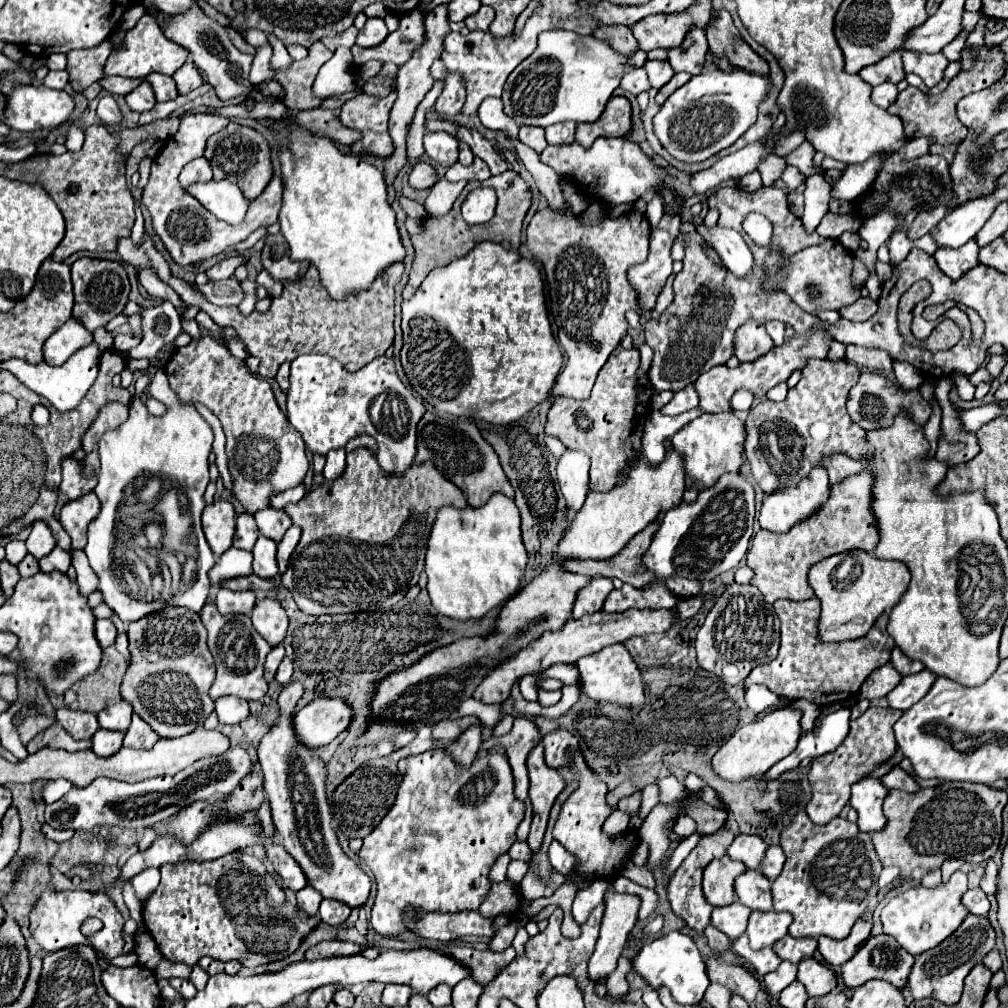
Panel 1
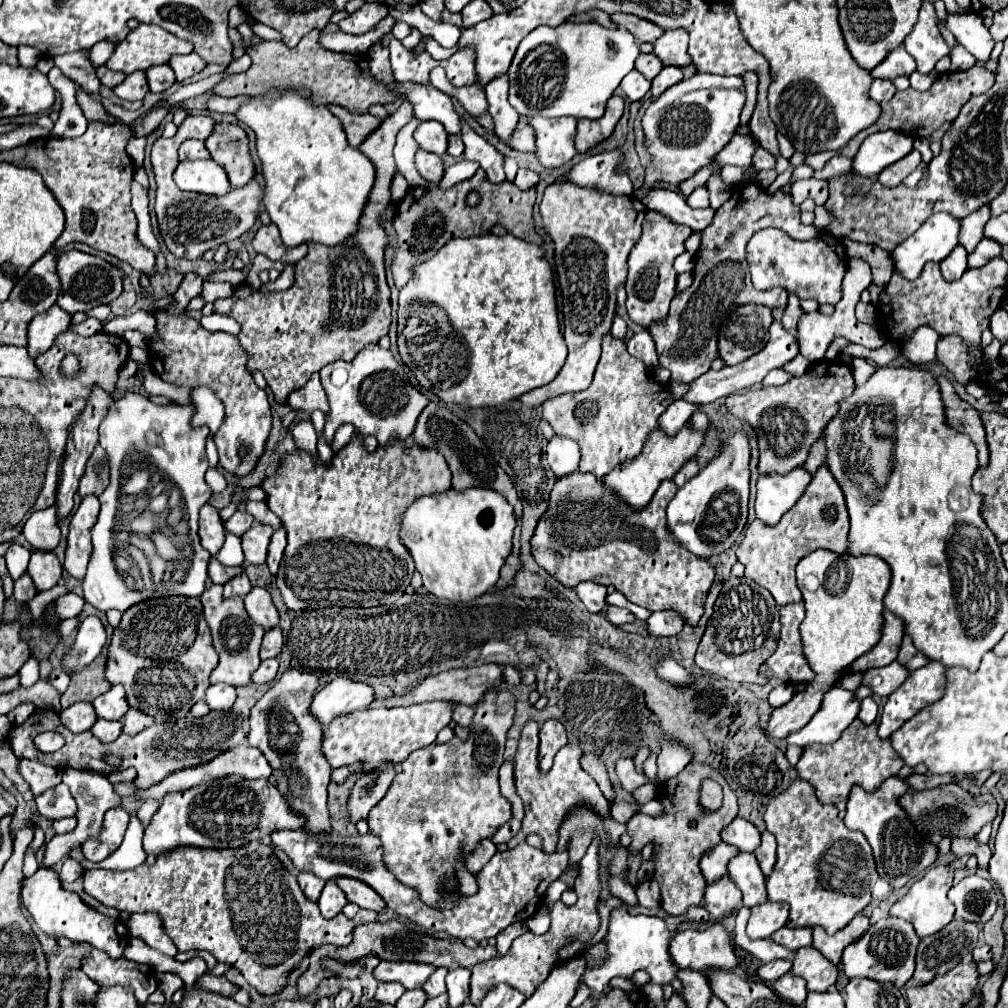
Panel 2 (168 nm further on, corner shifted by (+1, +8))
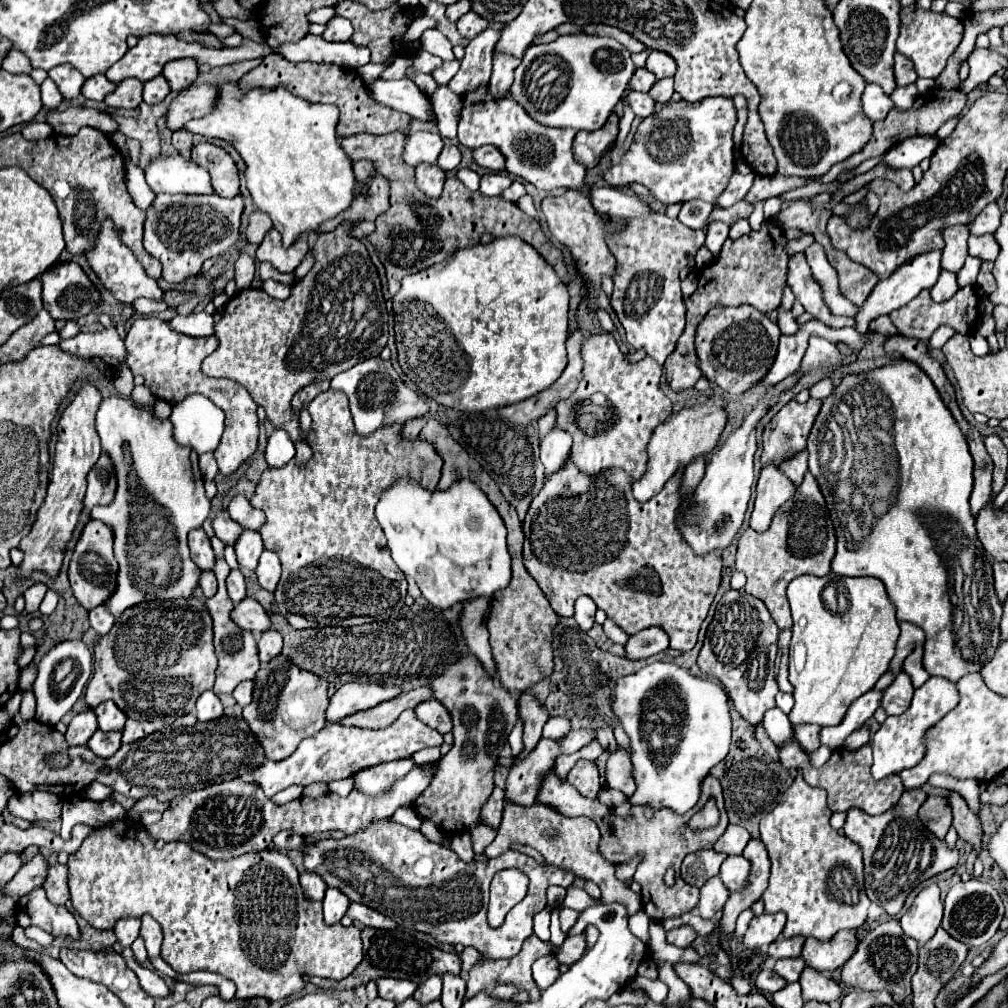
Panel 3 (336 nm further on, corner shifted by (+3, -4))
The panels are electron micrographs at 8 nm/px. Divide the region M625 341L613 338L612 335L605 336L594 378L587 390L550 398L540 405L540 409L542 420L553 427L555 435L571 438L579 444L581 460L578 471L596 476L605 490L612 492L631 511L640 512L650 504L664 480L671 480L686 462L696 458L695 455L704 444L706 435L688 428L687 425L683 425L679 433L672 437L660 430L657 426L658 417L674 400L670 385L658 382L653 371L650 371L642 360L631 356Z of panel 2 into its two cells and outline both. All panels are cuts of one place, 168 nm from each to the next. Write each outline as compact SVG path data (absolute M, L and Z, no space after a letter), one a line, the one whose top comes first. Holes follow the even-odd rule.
M612 335L604 337L597 369L595 369L592 384L588 386L587 390L562 394L562 396L550 398L540 405L542 420L553 427L555 435L571 438L579 444L581 460L578 471L589 472L597 479L606 476L619 464L624 464L625 461L641 454L643 448L646 447L647 439L650 439L651 432L658 427L658 417L674 400L670 385L658 382L653 371L650 371L642 360L631 356L627 351L625 341L625 339L613 338Z
M683 425L676 436L668 437L657 427L655 431L651 432L650 439L647 439L646 447L643 448L641 454L635 456L634 459L625 461L624 464L619 464L613 471L603 476L600 479L601 486L612 492L631 511L643 511L643 508L650 504L659 485L664 480L671 480L686 462L696 458L695 455L704 444L705 436L705 433Z

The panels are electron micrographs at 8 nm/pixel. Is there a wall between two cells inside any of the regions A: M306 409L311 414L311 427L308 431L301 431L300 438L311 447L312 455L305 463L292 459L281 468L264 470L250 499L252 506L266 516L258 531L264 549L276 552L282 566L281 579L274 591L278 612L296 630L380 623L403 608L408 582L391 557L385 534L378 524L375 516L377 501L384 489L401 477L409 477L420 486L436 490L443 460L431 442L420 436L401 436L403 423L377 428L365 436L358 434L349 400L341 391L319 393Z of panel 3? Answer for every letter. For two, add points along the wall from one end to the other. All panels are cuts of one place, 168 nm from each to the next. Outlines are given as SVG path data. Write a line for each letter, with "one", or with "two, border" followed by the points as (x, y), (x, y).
A: one

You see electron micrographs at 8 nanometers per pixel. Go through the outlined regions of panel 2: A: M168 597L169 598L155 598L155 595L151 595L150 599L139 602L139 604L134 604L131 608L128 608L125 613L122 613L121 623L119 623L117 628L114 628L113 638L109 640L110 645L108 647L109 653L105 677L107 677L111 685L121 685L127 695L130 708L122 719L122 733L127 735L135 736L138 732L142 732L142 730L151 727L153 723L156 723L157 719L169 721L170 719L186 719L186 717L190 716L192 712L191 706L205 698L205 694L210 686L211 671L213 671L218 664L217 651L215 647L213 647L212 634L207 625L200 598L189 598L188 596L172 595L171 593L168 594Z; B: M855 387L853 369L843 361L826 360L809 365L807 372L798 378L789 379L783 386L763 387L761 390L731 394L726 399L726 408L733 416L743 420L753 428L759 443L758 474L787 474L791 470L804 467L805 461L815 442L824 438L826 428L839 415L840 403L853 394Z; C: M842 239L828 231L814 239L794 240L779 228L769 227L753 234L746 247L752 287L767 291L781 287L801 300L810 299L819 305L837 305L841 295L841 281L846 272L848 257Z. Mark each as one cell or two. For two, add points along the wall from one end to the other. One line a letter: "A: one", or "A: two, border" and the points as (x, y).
A: two, border (130, 708), (135, 707), (156, 719)
B: one
C: one

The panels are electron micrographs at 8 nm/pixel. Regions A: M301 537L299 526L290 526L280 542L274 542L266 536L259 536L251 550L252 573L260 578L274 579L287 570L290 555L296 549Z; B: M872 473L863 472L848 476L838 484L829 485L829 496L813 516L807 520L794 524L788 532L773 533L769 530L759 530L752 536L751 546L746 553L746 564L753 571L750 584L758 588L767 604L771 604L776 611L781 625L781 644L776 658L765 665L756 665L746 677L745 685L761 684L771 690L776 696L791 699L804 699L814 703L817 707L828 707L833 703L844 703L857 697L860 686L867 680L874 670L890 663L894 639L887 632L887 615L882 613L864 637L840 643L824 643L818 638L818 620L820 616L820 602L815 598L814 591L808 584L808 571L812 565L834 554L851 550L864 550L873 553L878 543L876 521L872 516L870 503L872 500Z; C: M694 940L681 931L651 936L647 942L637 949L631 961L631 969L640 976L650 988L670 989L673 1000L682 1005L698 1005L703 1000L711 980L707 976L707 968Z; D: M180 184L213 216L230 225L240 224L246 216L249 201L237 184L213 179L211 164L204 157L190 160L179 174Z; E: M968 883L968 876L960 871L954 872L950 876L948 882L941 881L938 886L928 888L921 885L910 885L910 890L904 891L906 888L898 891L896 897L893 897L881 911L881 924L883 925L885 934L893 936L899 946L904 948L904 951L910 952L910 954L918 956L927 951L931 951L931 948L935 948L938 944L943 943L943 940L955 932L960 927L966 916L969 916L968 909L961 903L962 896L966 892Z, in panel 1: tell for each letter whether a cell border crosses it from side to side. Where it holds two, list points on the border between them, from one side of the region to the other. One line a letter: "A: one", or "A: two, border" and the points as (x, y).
A: two, border (277, 543), (276, 564), (279, 573)
B: two, border (814, 598), (803, 600), (781, 598), (772, 604)
C: one
D: two, border (213, 179), (190, 183), (185, 187)
E: one

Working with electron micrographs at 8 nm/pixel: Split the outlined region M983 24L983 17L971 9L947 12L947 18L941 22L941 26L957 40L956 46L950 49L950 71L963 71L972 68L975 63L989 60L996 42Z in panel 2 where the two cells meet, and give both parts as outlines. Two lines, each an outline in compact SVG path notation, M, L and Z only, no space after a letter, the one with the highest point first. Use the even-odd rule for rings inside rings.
M966 9L965 12L947 12L947 18L941 22L941 26L949 30L957 43L975 56L978 63L989 60L996 43L983 24L983 17L971 9Z
M956 43L954 48L950 49L951 66L950 71L963 71L978 63L975 56L972 56L968 50L961 44Z

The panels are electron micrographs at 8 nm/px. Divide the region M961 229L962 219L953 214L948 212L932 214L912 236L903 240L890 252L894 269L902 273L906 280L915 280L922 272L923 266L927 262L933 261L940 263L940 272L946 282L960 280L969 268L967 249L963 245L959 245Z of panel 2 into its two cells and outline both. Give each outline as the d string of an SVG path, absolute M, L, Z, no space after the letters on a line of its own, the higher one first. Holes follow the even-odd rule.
M948 212L932 214L912 236L903 240L890 252L894 269L902 273L906 280L915 280L927 262L941 263L941 260L946 259L946 256L950 255L955 247L958 247L961 229L962 219L953 216L953 214Z
M963 245L955 247L940 263L940 272L946 282L960 280L968 268L968 253Z

